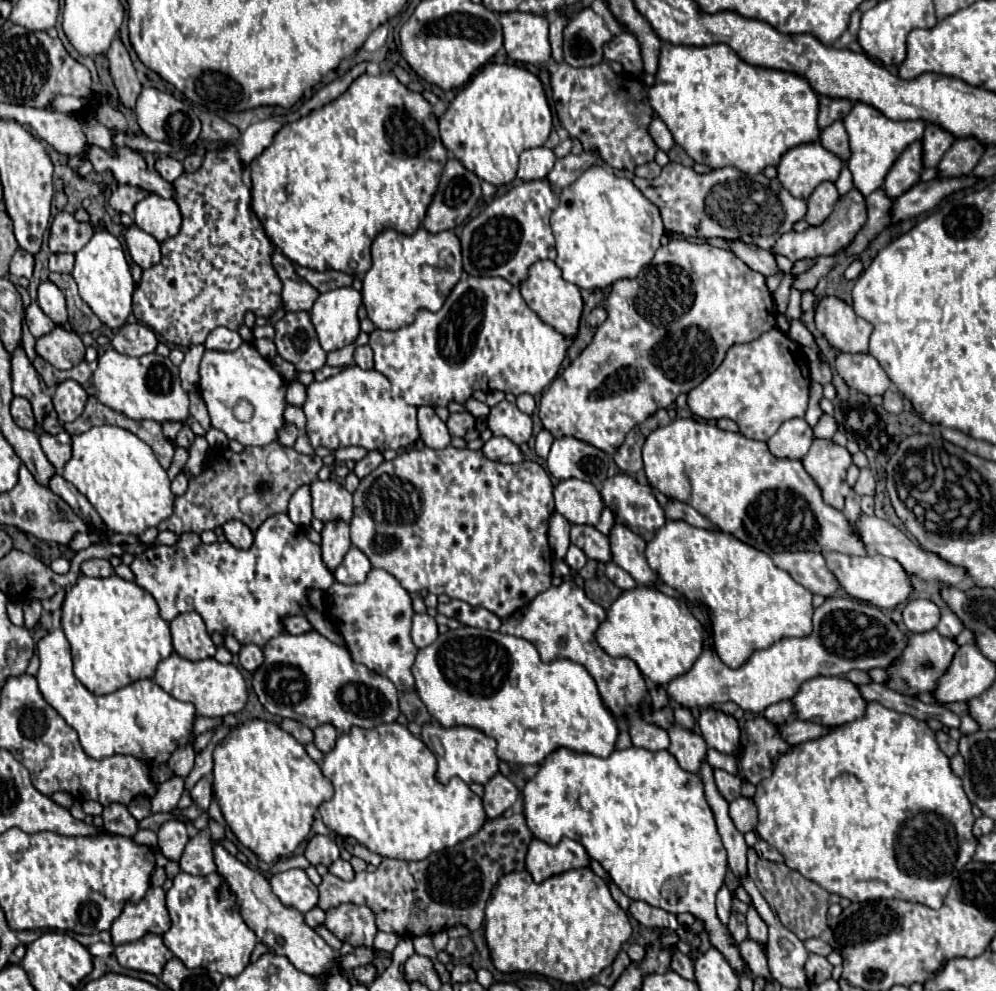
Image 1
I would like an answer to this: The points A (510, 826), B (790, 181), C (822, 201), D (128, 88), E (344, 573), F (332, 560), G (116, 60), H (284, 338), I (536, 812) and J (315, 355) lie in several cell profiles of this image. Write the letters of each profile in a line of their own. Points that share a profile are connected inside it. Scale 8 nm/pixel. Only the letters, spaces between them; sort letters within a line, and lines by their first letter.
A
B
C
D G
E
F
H J
I

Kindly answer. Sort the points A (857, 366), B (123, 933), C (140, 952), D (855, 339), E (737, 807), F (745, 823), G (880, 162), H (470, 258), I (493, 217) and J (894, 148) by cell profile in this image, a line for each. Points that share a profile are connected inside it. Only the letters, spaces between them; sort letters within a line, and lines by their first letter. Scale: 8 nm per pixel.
A
B
C
D
E F
G J
H I

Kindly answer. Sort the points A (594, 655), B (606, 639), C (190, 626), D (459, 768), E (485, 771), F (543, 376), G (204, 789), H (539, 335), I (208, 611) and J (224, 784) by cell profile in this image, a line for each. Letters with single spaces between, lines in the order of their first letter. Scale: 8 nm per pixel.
A
B
C
D E
F H
G
I
J

